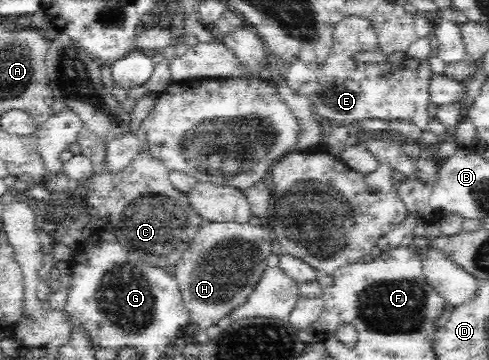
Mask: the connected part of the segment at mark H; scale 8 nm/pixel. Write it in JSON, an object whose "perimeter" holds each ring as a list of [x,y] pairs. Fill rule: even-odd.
{"perimeter":[[[203,223],[181,261],[170,269],[188,306],[190,322],[196,323],[205,332],[212,325],[217,326],[220,319],[231,318],[233,313],[241,309],[268,268],[267,257],[274,253],[274,245],[273,232],[263,225]]]}

